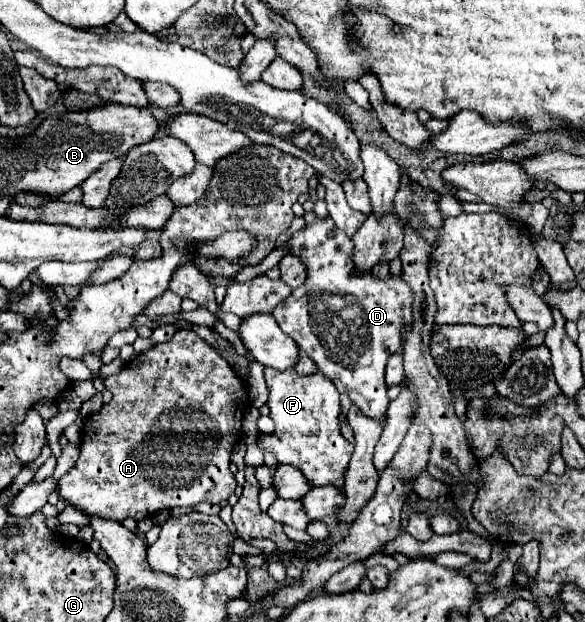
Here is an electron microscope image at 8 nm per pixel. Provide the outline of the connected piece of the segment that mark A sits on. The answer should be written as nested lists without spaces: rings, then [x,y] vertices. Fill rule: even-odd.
[[[176,330],[172,340],[164,342],[164,344],[156,344],[154,348],[150,348],[150,350],[142,352],[140,356],[136,356],[134,360],[130,360],[122,368],[120,374],[108,376],[104,380],[104,386],[112,392],[112,400],[108,404],[104,404],[98,414],[92,414],[84,424],[82,442],[80,442],[80,456],[78,456],[74,468],[66,476],[62,476],[60,482],[58,482],[60,496],[64,496],[64,500],[68,500],[72,506],[76,506],[78,510],[82,510],[88,516],[102,516],[106,520],[122,522],[126,518],[144,520],[144,518],[148,518],[154,512],[160,512],[164,508],[194,506],[194,504],[200,504],[200,502],[220,504],[220,502],[228,500],[234,494],[236,478],[234,478],[234,474],[230,474],[230,452],[242,436],[242,418],[244,418],[246,408],[250,406],[248,390],[246,390],[246,384],[234,376],[230,364],[214,348],[208,348],[206,340],[198,338],[190,330]]]

